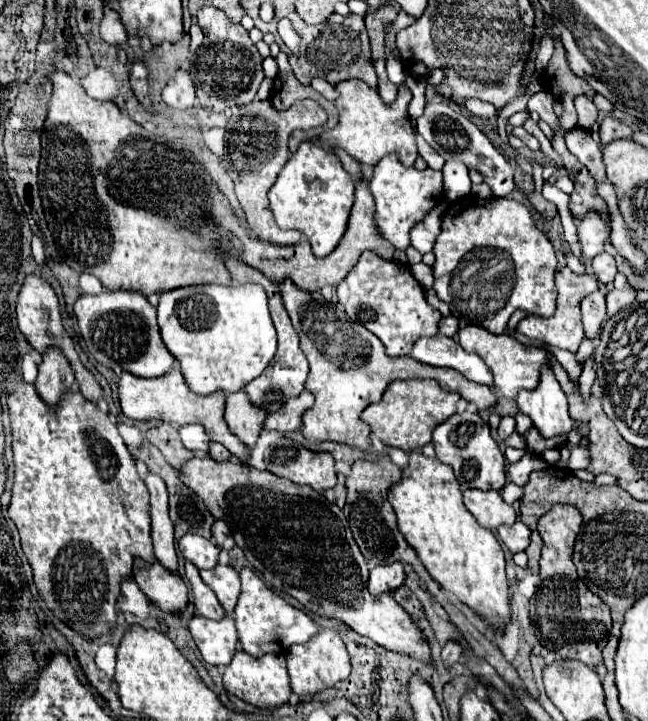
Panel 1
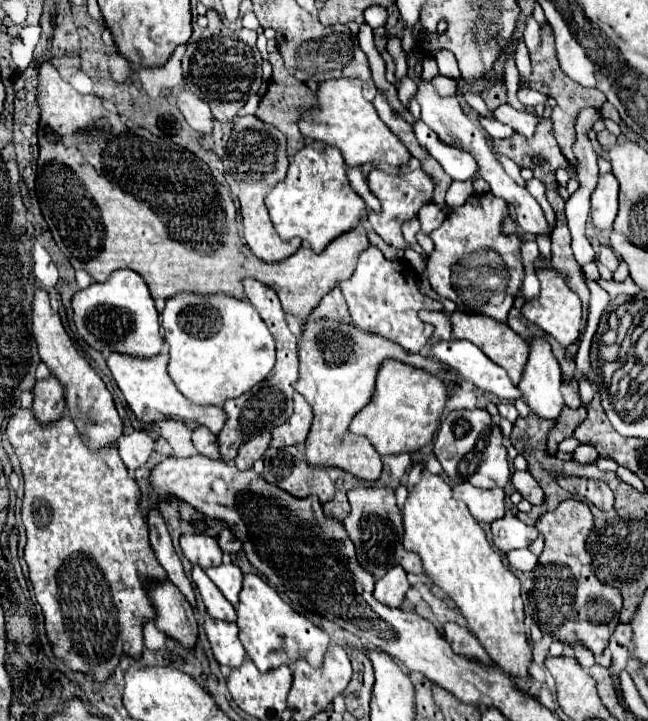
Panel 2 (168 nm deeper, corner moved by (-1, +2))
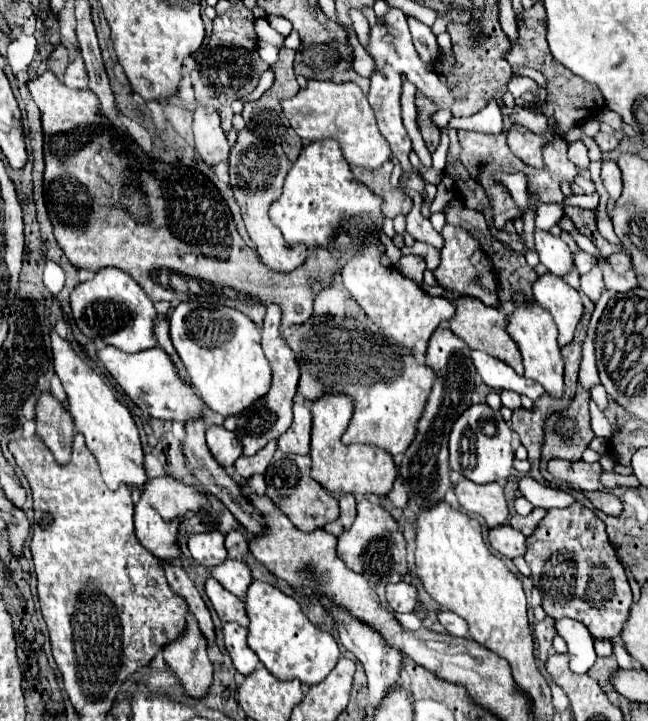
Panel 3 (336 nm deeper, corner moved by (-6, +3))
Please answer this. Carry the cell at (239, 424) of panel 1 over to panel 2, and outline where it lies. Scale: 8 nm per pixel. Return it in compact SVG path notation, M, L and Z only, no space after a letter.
M255 435L245 445L241 445L239 455L235 459L237 469L241 469L241 471L251 469L253 463L265 455L269 443L271 443L271 435Z

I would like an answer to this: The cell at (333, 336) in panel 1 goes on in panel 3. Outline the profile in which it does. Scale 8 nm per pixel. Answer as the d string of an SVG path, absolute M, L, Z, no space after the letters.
M330 392L316 400L310 400L310 412L314 414L310 443L312 478L328 488L332 494L388 494L396 478L396 466L392 456L378 446L344 446L340 442L340 436L348 428L348 422L354 414L354 400L346 394Z

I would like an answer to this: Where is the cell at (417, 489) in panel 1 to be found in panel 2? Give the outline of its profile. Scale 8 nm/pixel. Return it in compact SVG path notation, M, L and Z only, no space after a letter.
M423 469L421 481L409 493L401 515L405 525L403 547L421 557L431 581L455 601L467 627L481 641L491 661L511 677L529 679L531 647L523 627L525 615L519 579L503 565L501 555L487 541L467 505L453 499L451 487L439 475Z

